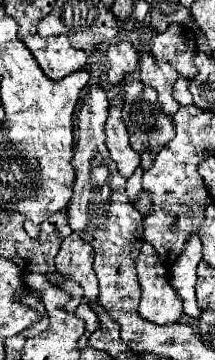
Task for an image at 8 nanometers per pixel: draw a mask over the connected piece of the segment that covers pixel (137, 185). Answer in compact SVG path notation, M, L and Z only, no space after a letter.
M135 170L133 176L127 180L127 196L131 202L135 202L139 198L139 194L143 192L143 186L141 186L141 176L143 176L143 170Z

